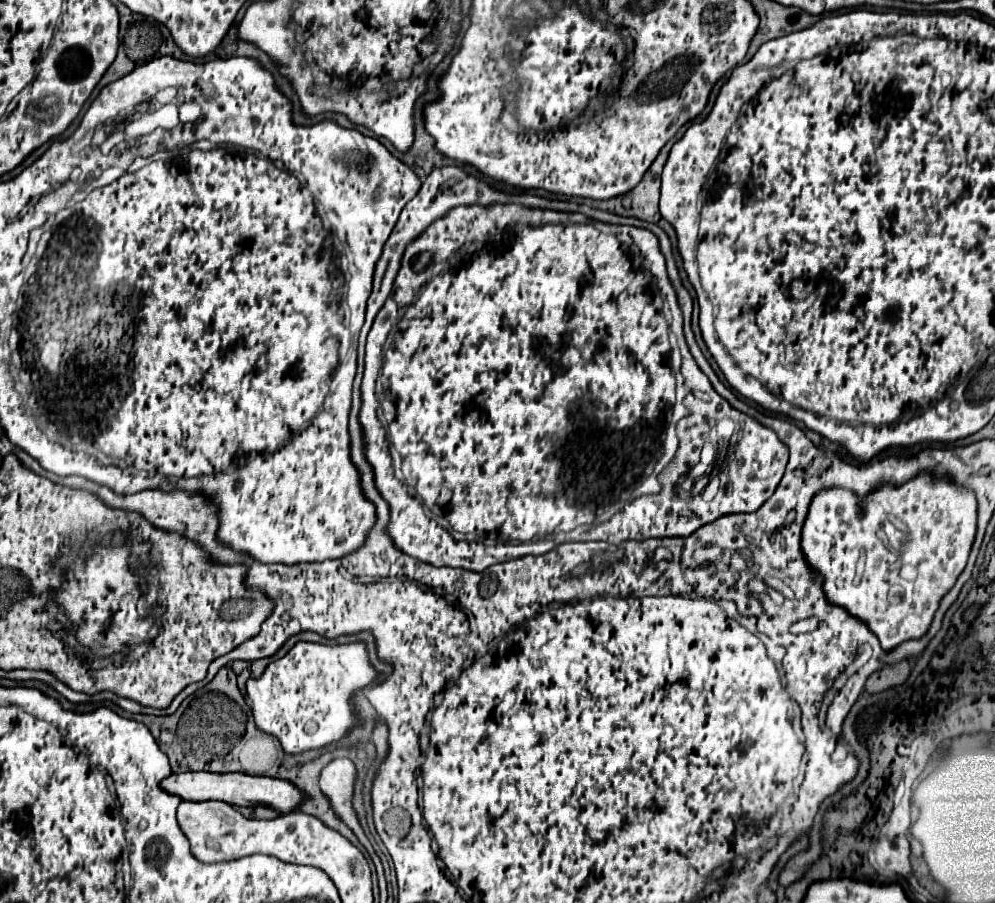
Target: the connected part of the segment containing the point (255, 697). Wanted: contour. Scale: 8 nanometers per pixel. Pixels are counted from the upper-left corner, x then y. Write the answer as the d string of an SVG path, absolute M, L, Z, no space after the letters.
M297 641L281 661L283 663L269 663L259 679L249 679L245 693L251 701L257 729L277 737L285 753L297 755L295 749L299 749L299 753L303 753L301 749L323 749L361 725L359 715L353 713L351 697L378 676L369 661L365 641L353 641L349 645Z

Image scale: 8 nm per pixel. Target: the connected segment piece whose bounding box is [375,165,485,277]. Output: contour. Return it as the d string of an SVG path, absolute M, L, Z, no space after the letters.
M449 165L449 167L441 167L441 169L435 169L429 173L429 177L425 179L423 187L419 189L417 197L413 197L401 211L401 217L389 237L389 241L385 243L385 249L383 249L383 255L381 255L381 261L377 263L377 277L385 277L387 269L389 269L389 263L393 263L393 269L399 267L399 261L407 249L407 245L411 241L415 241L433 221L437 221L437 217L445 217L451 209L459 207L459 205L477 205L479 203L479 193L483 189L485 183L477 181L475 177L467 175L465 171L461 171L459 167L455 165Z

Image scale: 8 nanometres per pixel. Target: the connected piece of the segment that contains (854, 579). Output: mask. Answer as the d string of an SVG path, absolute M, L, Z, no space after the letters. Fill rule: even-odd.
M921 473L901 487L881 487L877 493L869 495L865 499L863 517L859 513L859 503L857 509L853 509L851 493L845 493L843 489L825 489L825 493L817 493L803 525L801 547L807 561L821 571L829 601L863 619L879 637L883 649L893 649L905 639L915 639L927 633L941 597L953 587L955 579L967 565L969 549L975 539L975 527L977 501L973 493L953 485L947 479L933 481L927 473ZM907 563L917 569L917 579L913 581L899 575L901 567Z

